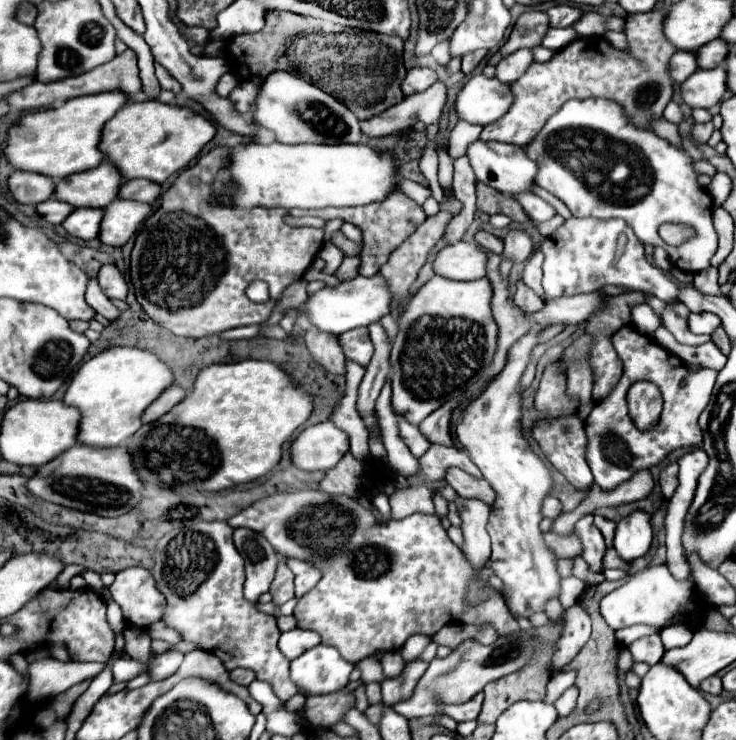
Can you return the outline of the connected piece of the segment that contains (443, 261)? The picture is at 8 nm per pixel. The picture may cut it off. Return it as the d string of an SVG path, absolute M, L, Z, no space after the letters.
M458 241L454 245L444 247L436 261L434 269L438 275L456 281L474 281L486 277L486 251L474 241Z

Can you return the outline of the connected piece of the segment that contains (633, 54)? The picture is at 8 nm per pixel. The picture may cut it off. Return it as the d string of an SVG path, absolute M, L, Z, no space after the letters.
M652 9L648 13L626 15L624 35L628 39L628 51L616 51L608 41L598 37L576 39L562 51L558 51L548 63L532 63L528 71L512 83L514 103L510 111L484 127L482 141L504 141L518 147L526 147L534 135L544 127L546 119L562 107L568 99L602 97L616 101L640 127L650 127L652 117L660 117L664 107L674 95L674 81L670 77L670 57L676 47L664 39L664 19L668 9Z

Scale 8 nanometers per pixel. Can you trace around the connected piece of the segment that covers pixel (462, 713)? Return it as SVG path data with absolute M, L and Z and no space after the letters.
M478 693L476 697L472 697L468 703L464 705L444 705L440 713L446 713L448 717L452 717L454 721L462 723L462 721L472 721L480 715L480 709L482 709L482 699L484 695Z

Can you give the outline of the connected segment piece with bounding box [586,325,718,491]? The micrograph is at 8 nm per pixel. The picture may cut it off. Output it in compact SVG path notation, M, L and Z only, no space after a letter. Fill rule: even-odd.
M624 325L620 331L612 335L612 345L624 363L624 373L614 391L596 403L592 413L586 419L586 435L588 435L588 465L594 473L594 483L602 491L612 491L620 483L628 481L634 473L642 469L650 469L660 465L668 453L674 449L686 449L702 443L702 431L698 427L698 417L702 409L710 401L710 393L716 383L716 371L698 369L690 371L682 359L666 351L652 337L638 333L634 325ZM636 381L652 381L658 385L664 397L664 409L658 425L650 431L638 431L628 415L626 393Z

